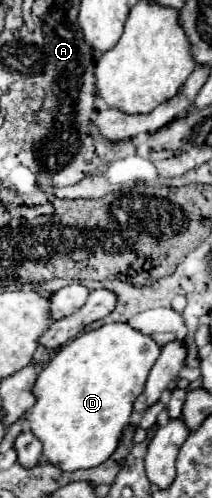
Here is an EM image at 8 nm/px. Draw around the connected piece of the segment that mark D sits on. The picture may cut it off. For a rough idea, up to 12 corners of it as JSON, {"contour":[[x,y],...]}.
{"contour":[[129,323],[65,343],[27,413],[63,471],[119,447],[161,347]]}

